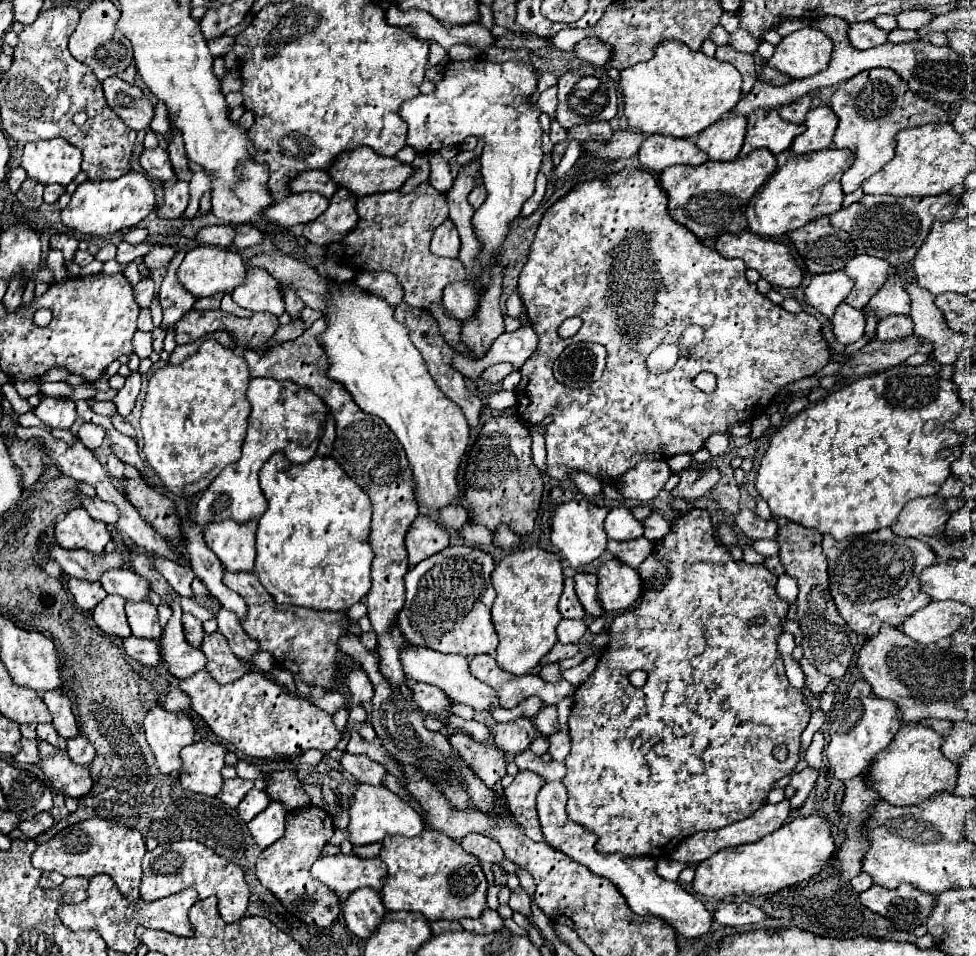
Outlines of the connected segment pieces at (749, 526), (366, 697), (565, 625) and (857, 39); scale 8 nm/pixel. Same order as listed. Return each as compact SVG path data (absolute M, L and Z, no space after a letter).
M740 510L734 516L734 522L746 534L746 538L752 542L764 540L764 538L768 538L768 540L776 538L776 518L764 520L752 510Z
M360 668L348 672L346 684L348 684L348 688L350 688L352 704L354 704L354 706L358 706L358 704L366 704L366 702L372 700L372 696L374 696L374 688L372 688L368 676L366 676Z
M562 620L556 628L558 640L564 644L574 644L578 642L584 632L586 632L586 622L584 620Z
M864 22L864 24L852 24L848 30L850 44L858 50L868 50L872 46L880 46L888 42L888 32L880 30L874 26L874 22Z

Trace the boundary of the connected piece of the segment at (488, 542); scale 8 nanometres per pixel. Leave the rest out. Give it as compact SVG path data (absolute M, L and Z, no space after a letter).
M466 522L466 526L462 526L460 536L472 544L478 546L492 546L492 532L486 526L480 526L476 522Z

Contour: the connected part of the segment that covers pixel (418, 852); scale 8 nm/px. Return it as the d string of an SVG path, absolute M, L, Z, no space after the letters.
M434 830L420 836L386 836L382 840L380 858L388 868L386 882L380 890L388 910L420 912L426 920L462 920L478 918L486 908L488 882L478 858L464 852L462 846Z

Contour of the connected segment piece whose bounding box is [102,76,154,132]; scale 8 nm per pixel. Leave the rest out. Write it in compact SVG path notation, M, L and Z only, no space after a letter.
M110 76L108 80L102 82L102 86L110 108L124 120L128 128L138 132L150 126L154 108L138 86L128 84L118 76Z

